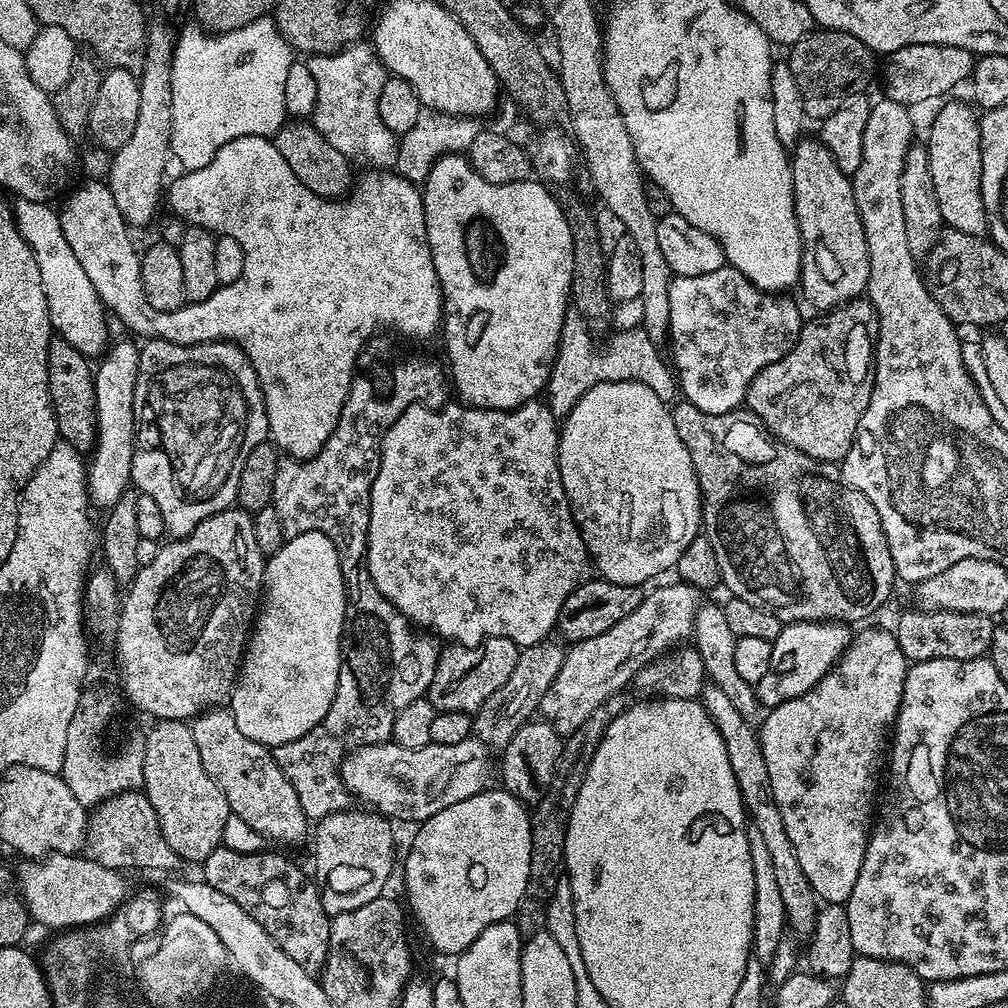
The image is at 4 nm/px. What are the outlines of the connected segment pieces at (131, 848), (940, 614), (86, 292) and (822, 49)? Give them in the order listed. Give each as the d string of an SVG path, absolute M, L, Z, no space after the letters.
M140 790L118 793L91 809L83 851L88 859L119 870L157 868L167 873L169 868L178 864L174 850L170 850L170 846L166 846L166 838L162 838L154 806L150 806L148 797Z
M912 606L896 620L894 631L902 654L910 662L927 660L979 660L987 657L990 638L994 636L997 625L993 617L982 614L962 614L950 610L927 612L925 608Z
M17 199L14 204L16 229L34 252L34 262L38 262L38 274L42 274L42 290L46 290L46 306L50 310L53 333L70 342L70 346L74 346L74 350L83 356L100 358L110 344L109 317L103 302L99 300L98 291L94 290L93 283L62 234L59 211L52 207L51 203L42 200Z
M813 30L806 38L802 38L797 44L791 45L786 62L798 82L798 90L802 94L802 106L806 110L809 121L823 122L830 114L834 114L844 107L845 102L854 96L859 96L865 91L864 87L872 80L872 53L865 44L858 42L845 32L830 32L827 30Z

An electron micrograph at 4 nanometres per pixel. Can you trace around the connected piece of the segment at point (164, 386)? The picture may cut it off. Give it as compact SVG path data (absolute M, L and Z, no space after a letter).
M175 339L172 340L152 340L145 348L141 347L138 352L136 375L134 377L134 402L132 403L134 406L134 422L136 423L136 441L134 442L134 458L132 459L132 484L143 495L154 498L154 502L158 502L158 507L162 510L162 519L166 521L167 535L172 538L179 538L189 536L203 520L236 504L238 474L242 474L242 462L246 462L250 450L254 450L254 446L265 443L269 439L269 435L264 395L260 389L254 366L239 344L227 342L181 344Z

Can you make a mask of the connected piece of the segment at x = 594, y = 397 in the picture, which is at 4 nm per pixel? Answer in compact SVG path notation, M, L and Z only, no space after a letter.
M602 381L600 384L587 389L581 397L576 399L576 404L570 410L568 416L563 418L559 425L560 441L558 442L558 470L562 478L562 490L568 499L568 505L572 511L574 522L582 534L585 546L588 547L588 555L601 577L610 582L619 584L647 585L651 576L659 572L675 569L678 558L682 558L682 550L694 542L694 538L702 532L702 497L698 478L694 472L694 462L690 462L690 450L682 446L682 438L678 438L678 429L674 426L672 409L641 382L634 381Z

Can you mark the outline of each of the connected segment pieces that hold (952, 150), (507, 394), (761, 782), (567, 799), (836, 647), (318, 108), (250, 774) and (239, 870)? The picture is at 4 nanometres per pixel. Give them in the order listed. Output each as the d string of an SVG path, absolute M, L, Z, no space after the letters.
M950 99L940 104L945 103L937 110L926 139L930 178L934 178L934 195L938 197L938 210L948 228L962 234L983 237L988 232L988 215L982 202L982 150L978 112L971 103L968 105Z
M451 154L437 158L433 164L433 168L429 172L429 176L422 183L422 195L424 198L424 213L426 214L426 238L430 242L430 254L434 258L434 270L438 274L438 282L440 283L440 293L444 299L444 310L442 313L442 336L444 332L444 348L448 351L448 364L450 369L450 380L456 383L456 392L463 403L473 408L517 408L525 404L528 400L537 399L545 391L545 384L548 376L551 374L552 363L555 362L556 348L559 346L559 338L562 334L562 326L564 318L570 311L570 294L571 294L571 274L574 270L574 246L572 245L572 235L570 234L570 226L566 226L566 218L561 201L556 201L550 193L549 189L543 183L537 182L535 179L523 180L522 182L514 182L513 184L491 184L486 182L486 178L482 178L482 174L478 174L473 170L472 164L468 161L467 155Z
M705 683L702 703L710 714L714 726L718 726L718 734L722 734L722 742L726 742L726 758L730 758L730 770L734 770L734 778L738 782L738 790L744 799L744 811L750 817L751 827L762 834L766 841L770 858L774 865L774 874L782 893L782 902L786 905L788 928L796 931L803 938L811 937L818 911L816 891L806 882L806 874L802 874L802 866L798 866L798 854L794 854L794 846L790 846L790 834L786 834L786 822L782 822L782 814L774 802L774 790L770 786L770 770L766 770L766 758L762 758L762 746L757 729L738 709L730 703L730 698L714 683Z
M627 695L611 696L578 730L574 730L564 741L564 749L558 758L558 766L554 766L554 778L550 778L550 786L542 794L542 798L531 809L532 817L532 849L530 850L530 878L526 882L524 900L518 902L514 922L521 935L532 935L544 921L547 901L551 898L556 884L562 878L564 868L564 847L566 846L566 830L570 822L570 814L574 810L574 802L578 798L578 790L582 790L582 782L586 778L586 770L594 758L594 750L598 750L598 742L606 734L610 722L618 718L628 709L630 700Z
M830 620L784 624L778 638L772 641L770 670L762 677L762 682L754 685L761 705L775 706L790 698L806 694L824 677L844 655L854 635L847 623Z
M353 42L337 52L321 52L307 57L310 72L317 86L316 105L310 122L349 161L365 160L365 165L376 170L392 170L396 167L399 146L398 136L390 132L378 114L378 98L389 73L376 53L364 42Z
M224 706L201 712L199 716L192 717L190 727L194 734L194 746L198 746L198 754L202 754L202 766L206 770L206 774L215 778L216 785L220 787L222 794L226 794L226 802L230 806L233 816L242 818L242 822L246 822L246 826L250 826L268 842L277 840L280 844L300 844L307 836L309 839L308 815L302 810L298 794L294 794L294 786L290 786L286 774L282 774L268 745L246 738L246 734L242 734L242 730L238 730L238 722L234 722L231 711Z
M218 847L202 862L202 880L216 890L232 898L274 938L274 942L298 966L316 974L328 963L328 943L332 921L322 906L320 890L315 883L295 864L276 852L261 850L242 854L238 850Z

